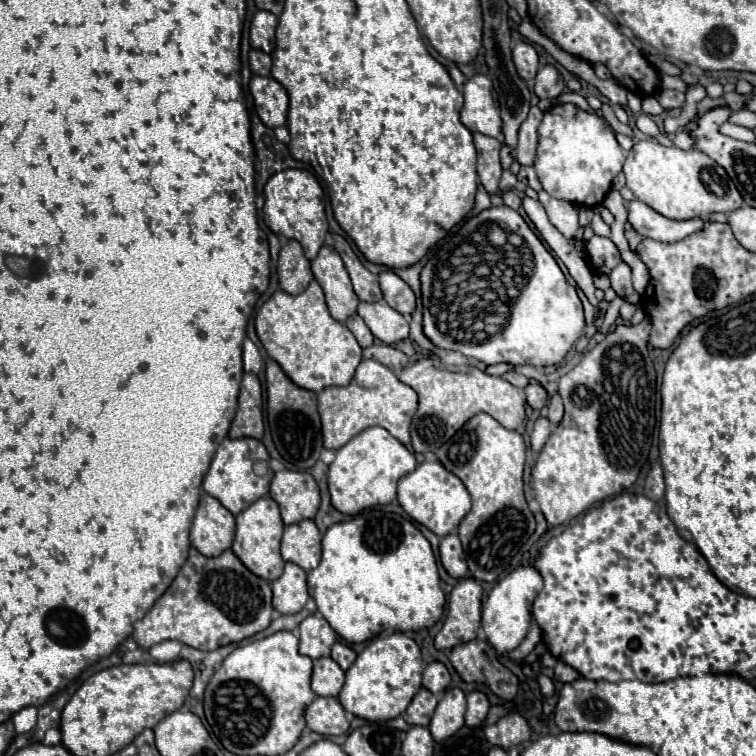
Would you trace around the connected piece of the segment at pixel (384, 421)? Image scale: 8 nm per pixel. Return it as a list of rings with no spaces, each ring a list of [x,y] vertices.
[[[363,359],[351,379],[345,387],[325,387],[319,395],[319,415],[321,415],[321,433],[323,433],[323,445],[327,449],[339,449],[343,447],[351,437],[355,437],[359,431],[381,425],[385,427],[395,439],[399,439],[403,445],[409,445],[409,425],[417,411],[417,393],[401,383],[393,371],[379,361]]]

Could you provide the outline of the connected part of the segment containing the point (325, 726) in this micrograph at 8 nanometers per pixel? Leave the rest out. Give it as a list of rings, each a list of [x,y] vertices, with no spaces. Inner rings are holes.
[[[317,697],[305,711],[307,727],[321,735],[343,735],[349,731],[349,721],[337,697]]]

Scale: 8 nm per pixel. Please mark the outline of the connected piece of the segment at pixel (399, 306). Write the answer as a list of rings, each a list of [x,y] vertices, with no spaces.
[[[381,271],[379,273],[379,285],[383,291],[383,299],[399,313],[411,315],[415,309],[415,293],[411,287],[393,271]]]

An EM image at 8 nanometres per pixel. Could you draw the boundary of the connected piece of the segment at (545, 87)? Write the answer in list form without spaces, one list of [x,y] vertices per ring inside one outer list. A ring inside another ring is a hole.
[[[541,65],[535,77],[535,93],[539,99],[557,99],[565,83],[553,65]]]

